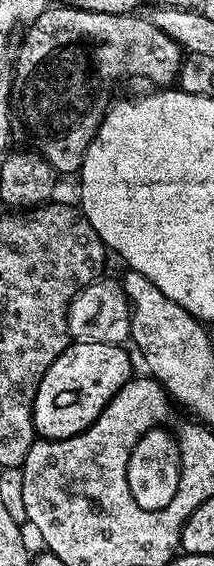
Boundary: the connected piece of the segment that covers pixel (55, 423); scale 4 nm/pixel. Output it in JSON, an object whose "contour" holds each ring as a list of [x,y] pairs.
{"contour":[[[73,341],[61,352],[46,376],[42,376],[34,396],[32,419],[41,439],[69,438],[98,420],[106,404],[133,377],[132,358],[124,349],[120,344]]]}

